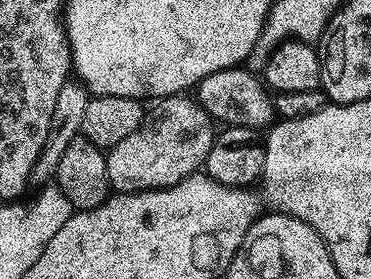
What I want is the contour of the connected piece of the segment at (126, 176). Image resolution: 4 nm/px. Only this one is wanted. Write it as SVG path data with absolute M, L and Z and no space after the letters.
M182 94L168 95L154 106L152 111L150 108L142 125L106 152L109 181L116 192L158 191L160 187L172 187L185 177L196 174L207 162L209 149L215 143L217 127L211 116L205 113L205 109L194 98L184 97Z

